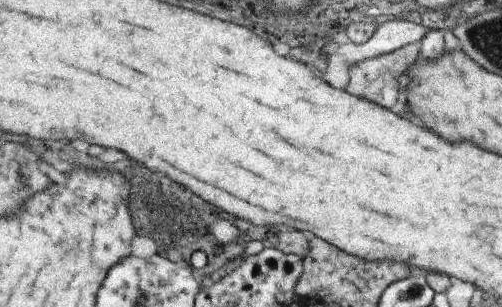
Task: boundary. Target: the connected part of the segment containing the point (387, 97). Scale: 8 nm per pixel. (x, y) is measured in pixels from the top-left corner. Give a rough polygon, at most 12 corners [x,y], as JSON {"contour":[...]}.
{"contour":[[423,42],[355,63],[348,91],[392,109]]}

